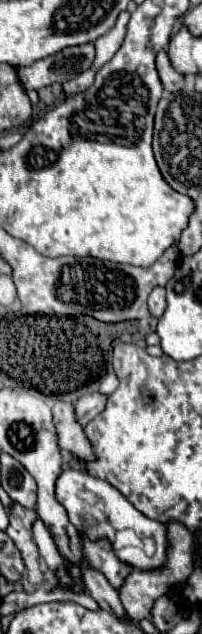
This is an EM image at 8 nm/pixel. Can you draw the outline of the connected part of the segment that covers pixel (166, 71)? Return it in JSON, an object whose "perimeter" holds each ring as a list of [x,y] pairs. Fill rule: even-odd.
{"perimeter":[[[161,50],[157,54],[157,72],[159,72],[159,78],[163,82],[163,88],[167,92],[179,92],[183,88],[183,82],[185,82],[185,76],[179,74],[173,66],[171,66],[171,60],[167,56],[165,50]]]}

